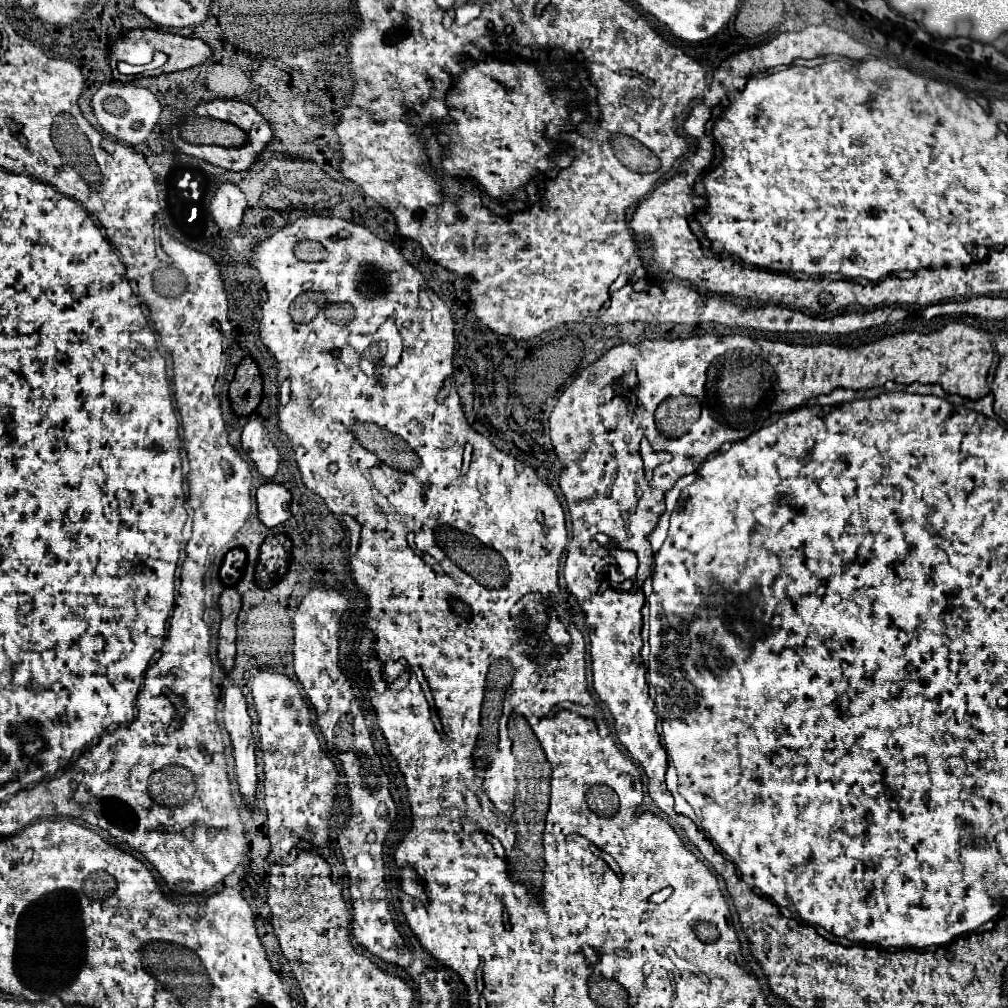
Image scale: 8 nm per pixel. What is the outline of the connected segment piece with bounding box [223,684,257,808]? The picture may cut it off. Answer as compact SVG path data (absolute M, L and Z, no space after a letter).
M231 684L223 696L223 722L231 736L233 756L235 756L235 776L239 780L239 790L245 798L245 804L253 808L253 794L257 784L255 772L255 740L251 730L251 716L247 698L237 684Z

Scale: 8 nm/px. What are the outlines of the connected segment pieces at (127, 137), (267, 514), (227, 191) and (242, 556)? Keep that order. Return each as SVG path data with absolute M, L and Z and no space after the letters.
M103 84L91 100L93 112L101 124L101 128L113 136L119 142L127 144L141 144L149 138L153 132L155 124L159 122L161 116L161 104L159 100L147 90L147 88L137 88L131 84Z
M265 482L257 488L257 508L259 508L259 520L273 528L285 520L291 518L291 512L287 508L287 502L291 500L291 492L277 482Z
M221 184L213 202L211 202L211 214L215 224L221 230L239 230L243 222L243 212L245 212L245 194L235 186L235 184Z
M234 548L229 551L228 555L225 562L239 568L239 570L243 570L243 566L245 566L245 562L247 562L245 550L243 550L243 548Z

